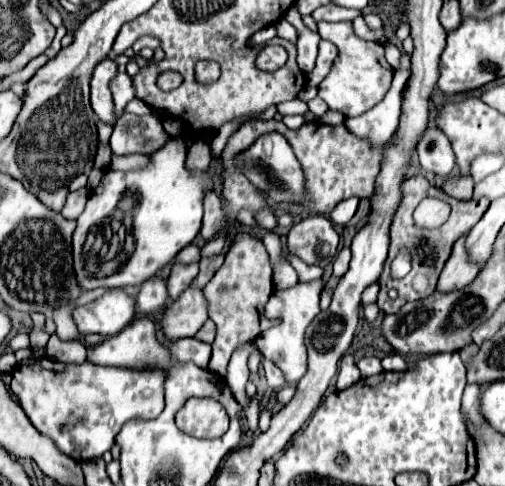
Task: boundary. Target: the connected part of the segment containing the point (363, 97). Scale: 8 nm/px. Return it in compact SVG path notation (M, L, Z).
M318 22L318 34L338 48L332 72L318 86L318 96L328 104L328 108L350 118L360 116L378 102L382 102L382 98L390 90L394 76L392 66L386 62L384 46L380 42L368 42L358 38L354 34L352 22Z

